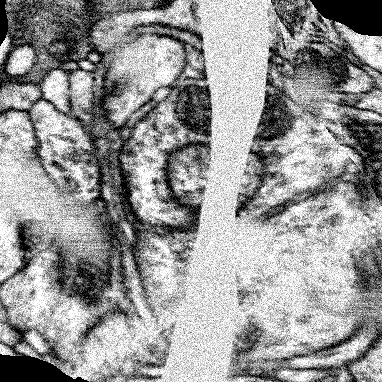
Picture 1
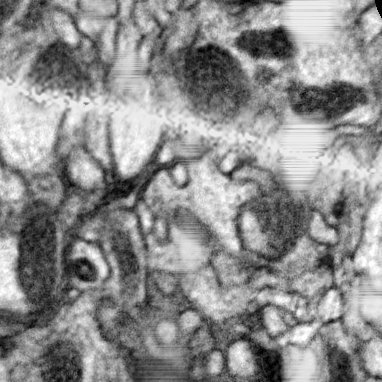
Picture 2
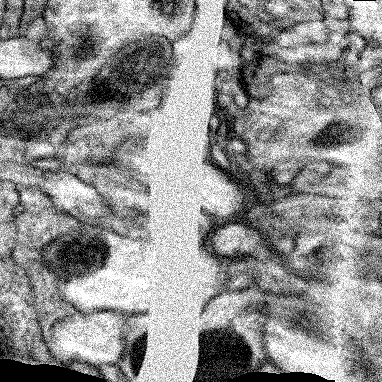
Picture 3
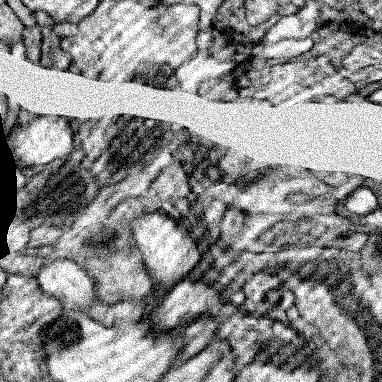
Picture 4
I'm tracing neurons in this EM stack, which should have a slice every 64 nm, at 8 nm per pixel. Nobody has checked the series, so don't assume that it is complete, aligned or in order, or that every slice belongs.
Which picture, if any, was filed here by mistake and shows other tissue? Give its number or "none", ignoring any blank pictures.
1

